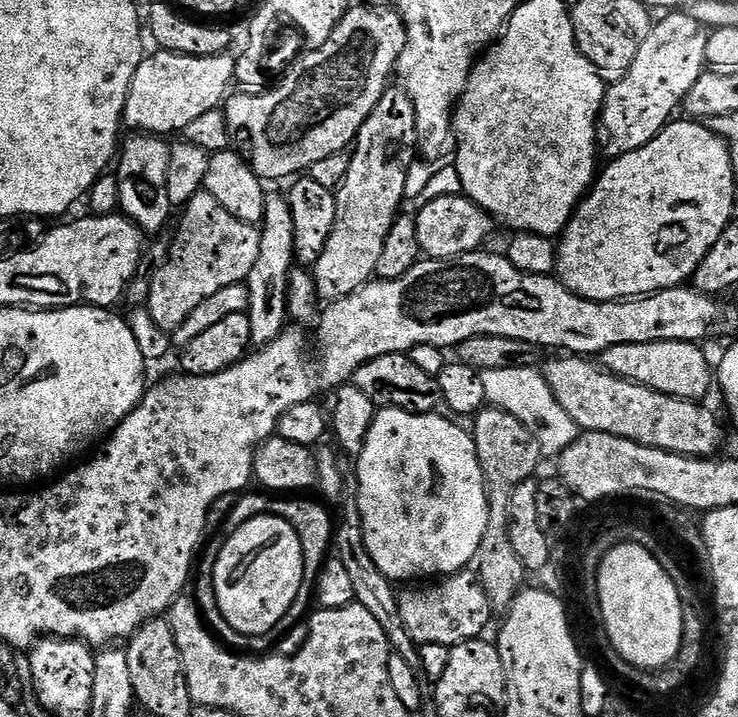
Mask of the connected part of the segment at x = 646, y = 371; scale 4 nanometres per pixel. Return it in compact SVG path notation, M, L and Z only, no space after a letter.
M691 340L642 342L626 346L610 346L610 350L600 353L598 360L606 371L624 380L632 380L650 390L670 394L679 400L700 402L705 399L703 396L714 388L713 365L711 363L708 365L708 356L700 348L703 347Z

